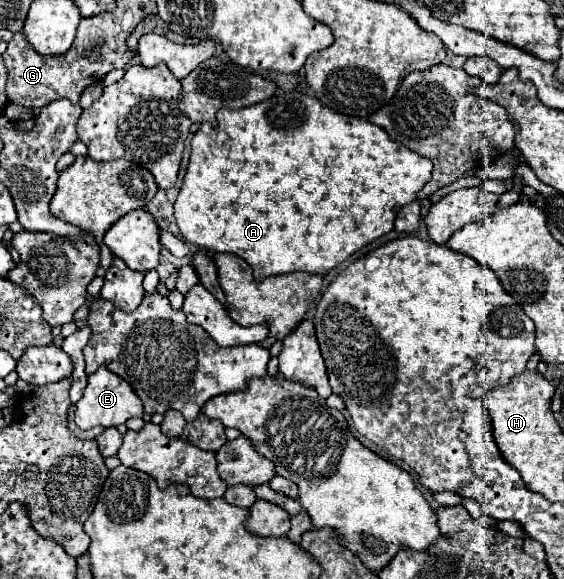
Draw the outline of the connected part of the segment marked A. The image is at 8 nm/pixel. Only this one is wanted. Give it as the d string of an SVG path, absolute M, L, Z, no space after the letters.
M278 91L270 101L244 107L244 109L222 109L216 115L218 125L212 127L210 123L204 123L200 131L192 137L192 153L190 153L190 163L188 171L184 175L184 183L180 189L180 195L174 203L174 215L180 227L180 233L186 241L204 247L206 251L214 253L234 253L242 257L254 271L254 279L262 281L270 275L282 275L282 273L292 273L292 271L304 271L304 273L314 273L314 275L324 275L332 267L340 265L346 261L354 251L362 249L370 241L382 237L384 233L394 229L394 219L400 211L400 207L408 205L410 201L416 199L418 189L422 189L432 173L432 163L426 157L420 157L418 153L410 151L408 147L402 147L400 143L394 143L386 131L366 119L350 119L342 113L330 111L328 107L322 107L316 97L308 97L300 91Z

